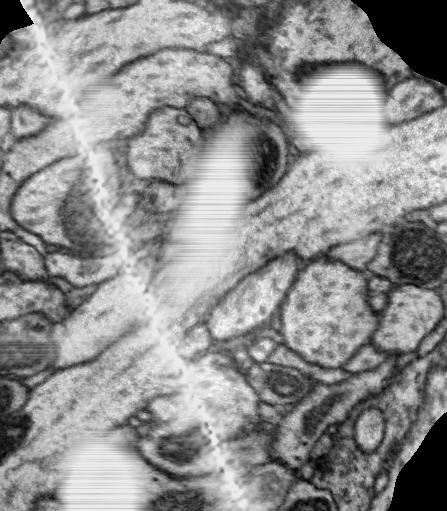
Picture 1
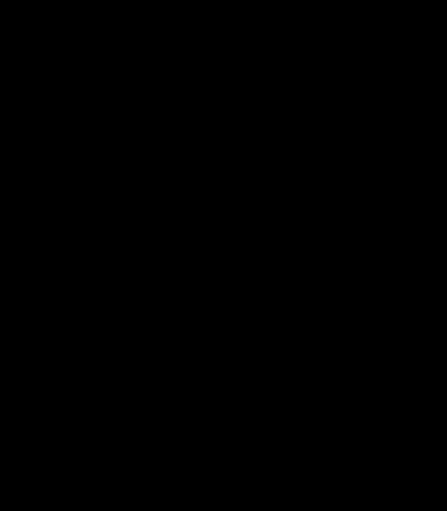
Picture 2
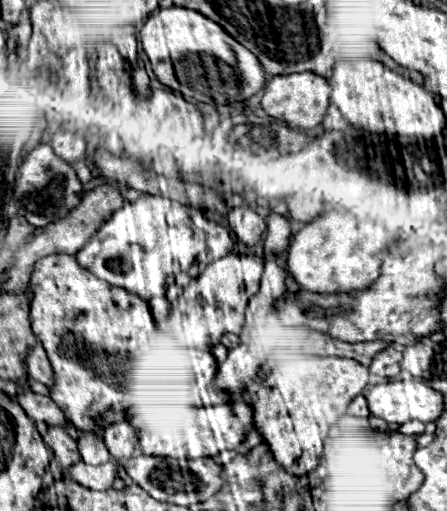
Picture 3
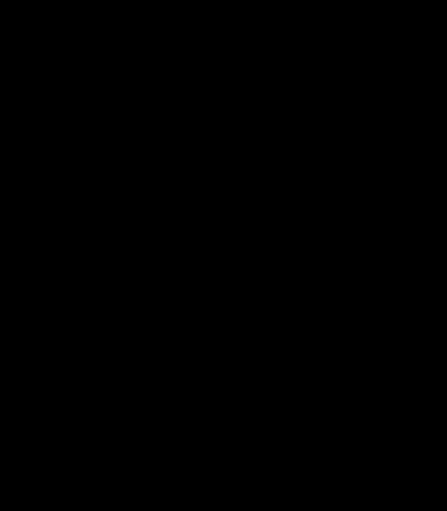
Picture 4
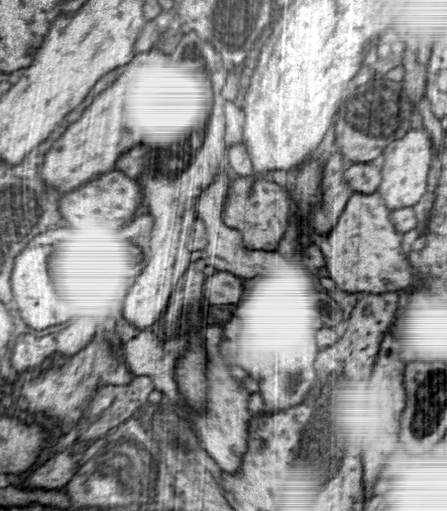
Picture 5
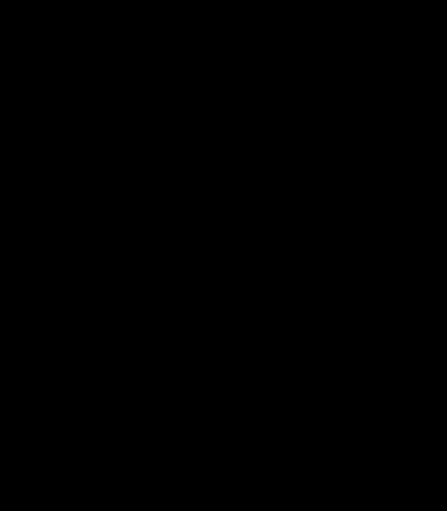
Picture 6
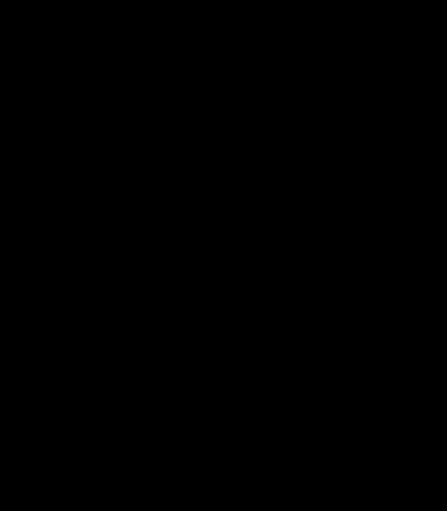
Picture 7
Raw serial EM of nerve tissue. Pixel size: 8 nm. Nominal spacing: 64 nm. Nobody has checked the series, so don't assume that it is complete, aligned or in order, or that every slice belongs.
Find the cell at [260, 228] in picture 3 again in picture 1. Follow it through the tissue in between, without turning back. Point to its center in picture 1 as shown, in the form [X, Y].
[198, 341]

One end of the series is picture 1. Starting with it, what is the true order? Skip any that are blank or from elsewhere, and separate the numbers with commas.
1, 5, 3

